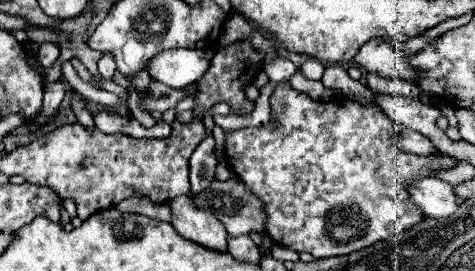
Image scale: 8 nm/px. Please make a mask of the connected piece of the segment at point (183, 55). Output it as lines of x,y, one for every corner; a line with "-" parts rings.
161,50
147,62
151,80
171,88
185,88
197,82
211,60
211,50

